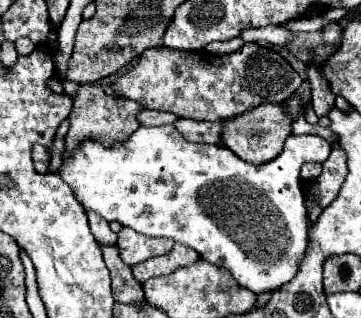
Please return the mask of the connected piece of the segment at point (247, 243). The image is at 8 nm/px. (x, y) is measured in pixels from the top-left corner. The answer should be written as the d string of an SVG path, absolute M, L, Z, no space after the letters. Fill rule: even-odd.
M139 126L133 136L111 148L103 146L99 140L83 140L73 150L65 144L61 152L63 164L57 174L69 184L83 210L97 212L107 222L117 220L145 236L161 236L181 242L183 246L193 248L201 260L229 270L239 286L259 294L273 292L287 284L305 256L309 224L303 202L305 196L299 184L299 168L305 162L323 164L329 152L331 144L321 136L291 134L277 158L255 166L241 160L223 144L187 142L173 126Z

